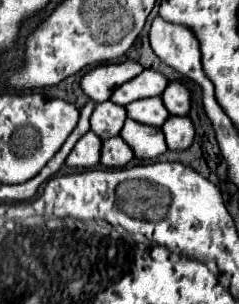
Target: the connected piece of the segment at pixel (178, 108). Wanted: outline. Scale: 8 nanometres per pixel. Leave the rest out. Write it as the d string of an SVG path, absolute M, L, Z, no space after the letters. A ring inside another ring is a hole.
M171 82L167 86L167 90L163 92L163 102L165 108L173 114L173 116L187 116L189 108L191 108L191 96L187 92L187 88L179 82Z

